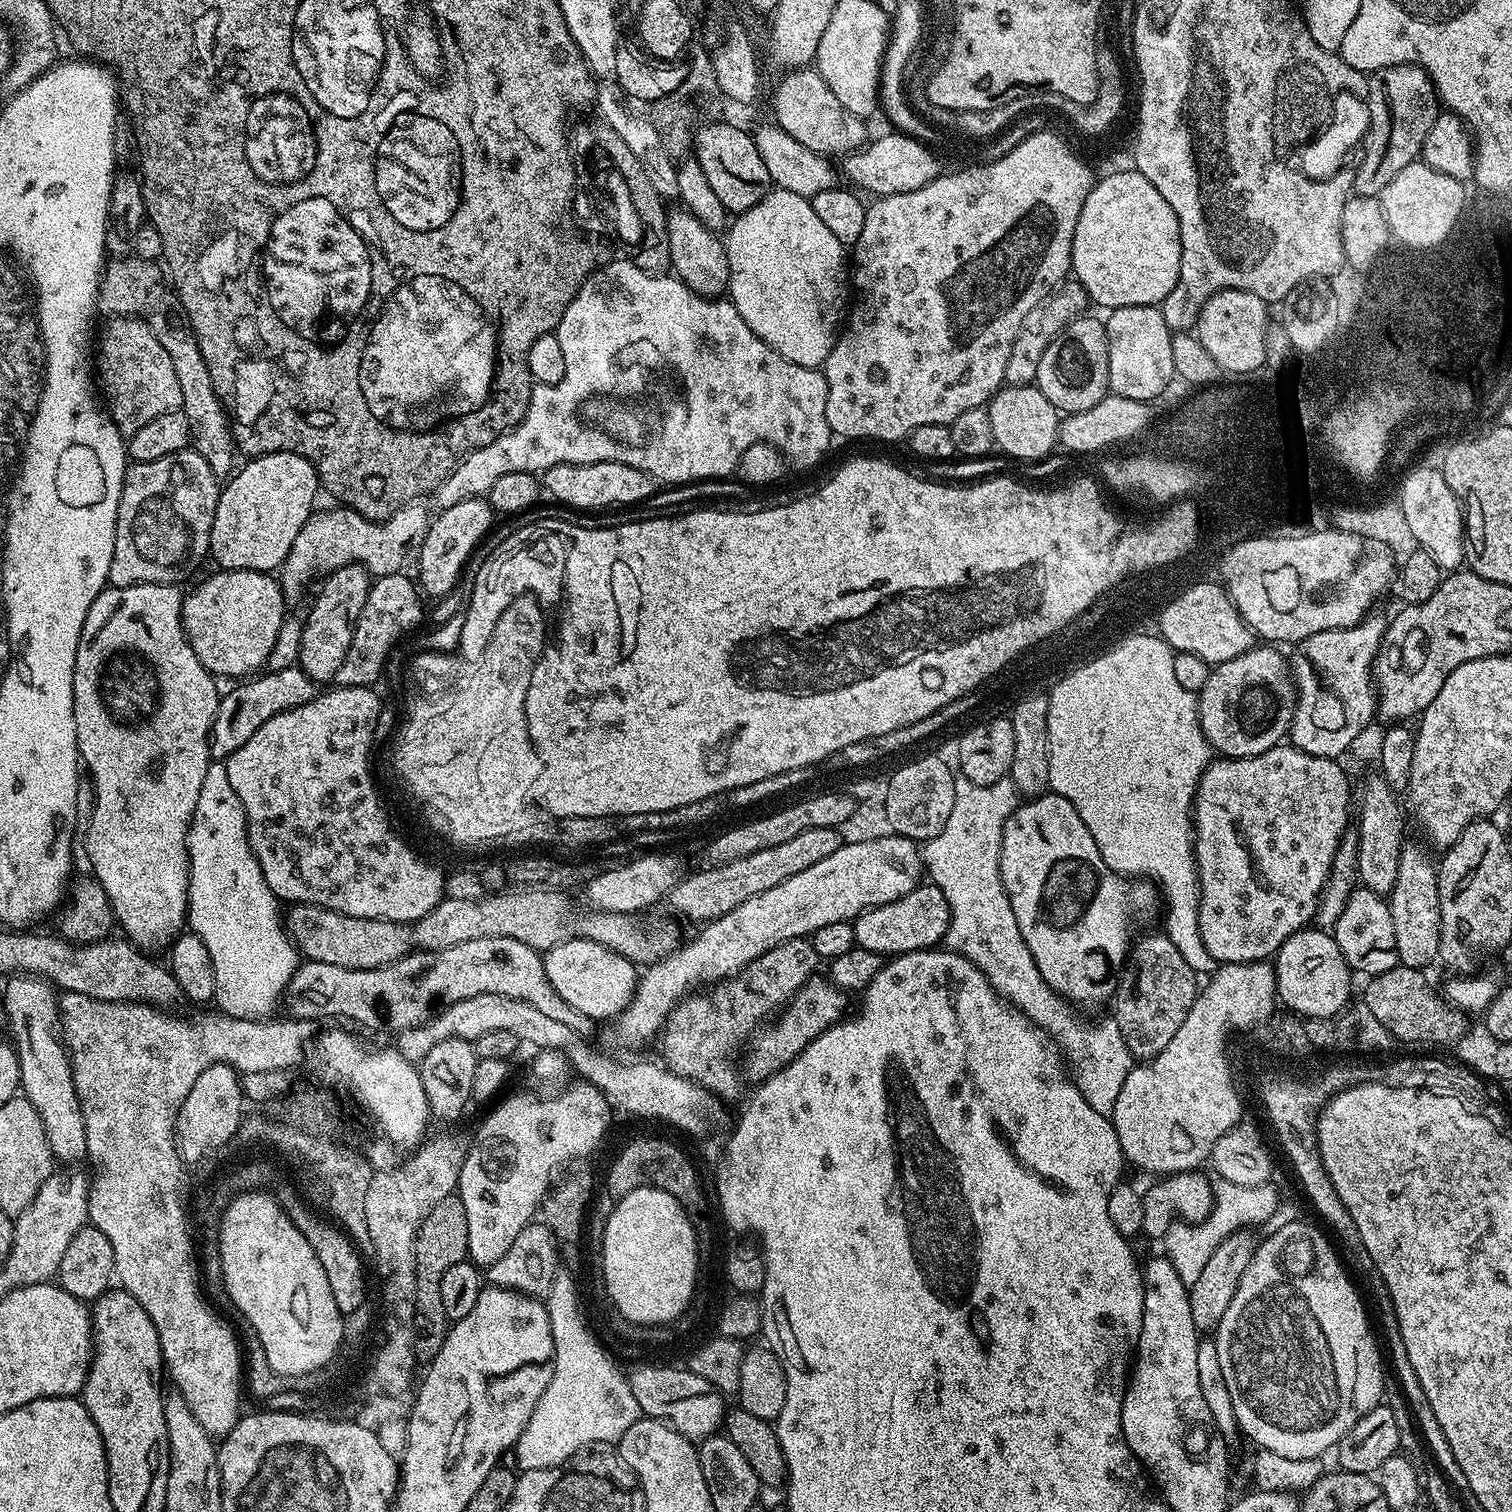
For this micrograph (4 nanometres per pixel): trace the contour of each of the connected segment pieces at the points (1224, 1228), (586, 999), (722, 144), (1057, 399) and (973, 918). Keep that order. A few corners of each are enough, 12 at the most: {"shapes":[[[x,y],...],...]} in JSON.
{"shapes":[[[1217,1179],[1208,1217],[1177,1222],[1163,1251],[1192,1285],[1224,1240],[1276,1212],[1275,1183]],[[593,940],[543,953],[550,986],[597,1022],[628,1009],[637,965]],[[703,124],[694,158],[730,214],[769,192],[753,133]],[[1092,314],[1046,346],[1034,384],[1061,413],[1109,391],[1108,335]],[[1005,778],[954,782],[923,841],[946,894],[942,944],[1060,1047],[1111,1117],[1134,1057],[1114,1018],[1083,1020],[1047,984],[1002,886]]]}

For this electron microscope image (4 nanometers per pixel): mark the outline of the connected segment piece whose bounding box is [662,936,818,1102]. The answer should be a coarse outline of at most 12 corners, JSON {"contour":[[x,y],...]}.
{"contour":[[811,939],[685,996],[663,1063],[729,1102],[742,1049],[806,981]]}

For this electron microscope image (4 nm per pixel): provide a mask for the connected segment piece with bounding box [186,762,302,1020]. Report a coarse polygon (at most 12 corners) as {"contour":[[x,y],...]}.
{"contour":[[223,762],[188,829],[187,927],[214,1004],[264,1020],[301,953]]}

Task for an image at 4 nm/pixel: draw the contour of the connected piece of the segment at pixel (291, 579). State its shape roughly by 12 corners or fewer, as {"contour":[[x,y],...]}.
{"contour":[[404,504],[381,524],[313,511],[278,569],[285,601],[347,564],[404,572],[430,515]]}

